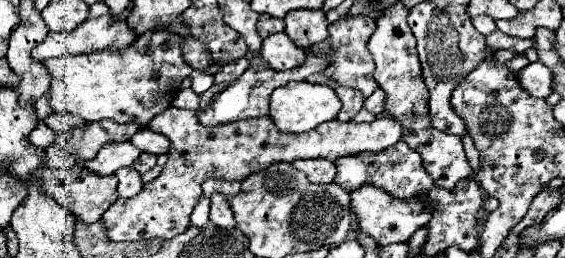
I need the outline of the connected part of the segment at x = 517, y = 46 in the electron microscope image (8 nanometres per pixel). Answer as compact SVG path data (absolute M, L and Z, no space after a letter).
M494 32L494 34L488 34L486 36L486 44L488 44L488 48L492 48L492 50L508 50L508 48L512 48L512 50L518 50L518 52L524 52L524 50L528 50L528 48L532 48L532 42L534 38L528 38L528 40L518 40L518 38L510 38L510 36L506 36L506 34L502 34L502 32Z

